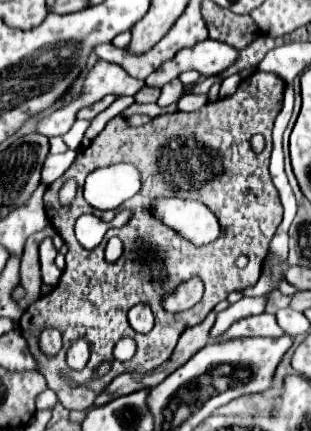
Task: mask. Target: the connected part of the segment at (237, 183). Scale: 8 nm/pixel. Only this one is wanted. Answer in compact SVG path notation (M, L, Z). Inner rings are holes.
M256 71L250 77L242 79L240 89L232 97L224 97L216 103L206 103L202 109L192 113L158 115L144 127L130 127L126 117L114 117L90 143L90 147L78 153L72 167L60 179L48 185L44 193L48 219L70 249L66 255L66 269L62 271L58 285L50 295L40 297L24 311L20 323L26 323L20 325L20 331L28 341L36 369L46 377L48 387L58 395L58 401L66 409L86 411L94 407L94 399L108 387L114 377L122 373L148 373L156 369L172 355L178 337L186 327L202 323L204 317L232 291L242 291L256 285L270 241L282 221L282 203L268 173L272 151L270 135L274 119L282 109L282 95L284 81L278 75ZM254 133L262 133L266 139L262 153L254 153L250 147ZM116 163L130 163L142 175L142 191L126 201L126 207L132 207L134 215L122 229L108 229L104 241L96 249L84 249L74 237L76 219L82 213L92 213L108 223L118 213L116 209L98 211L90 207L82 197L84 179L90 171ZM68 179L76 179L78 193L70 205L62 205L58 191ZM172 195L194 199L210 207L220 223L220 237L212 245L180 245L180 235L172 233L172 229L168 229L158 217L154 217L152 201ZM110 237L120 237L124 241L124 255L116 265L110 265L104 259L104 247ZM240 255L246 255L250 259L246 269L236 267L236 257ZM192 275L202 277L206 287L204 299L184 313L166 313L160 307L160 295L164 295L164 291L172 291L178 283L188 281ZM140 301L148 301L156 317L154 329L146 335L136 333L128 325L126 317L128 309ZM46 327L58 329L64 337L64 347L54 359L46 359L38 351L38 335ZM124 335L132 337L138 343L138 351L132 361L120 363L112 357L112 349ZM80 337L86 337L90 343L90 359L84 369L74 371L66 363L66 351ZM102 361L110 363L110 371L102 377L96 377ZM60 371L68 373L70 379L76 381L76 387L68 387L68 383L60 377Z

